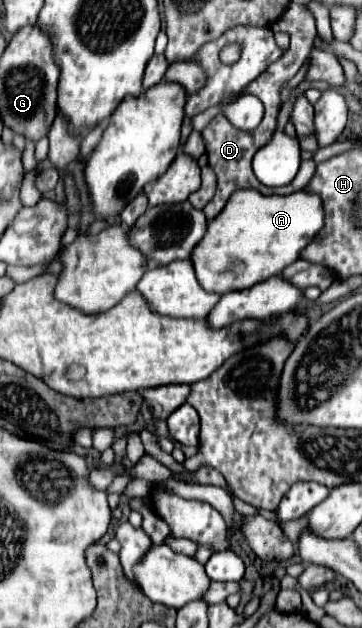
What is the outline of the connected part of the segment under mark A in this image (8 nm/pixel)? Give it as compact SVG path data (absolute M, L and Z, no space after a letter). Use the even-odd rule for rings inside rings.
M239 189L231 195L217 219L209 221L209 229L201 245L191 253L191 261L199 283L213 293L241 291L261 283L301 257L301 251L325 225L325 209L321 197L309 191L291 195L261 195L257 189Z

